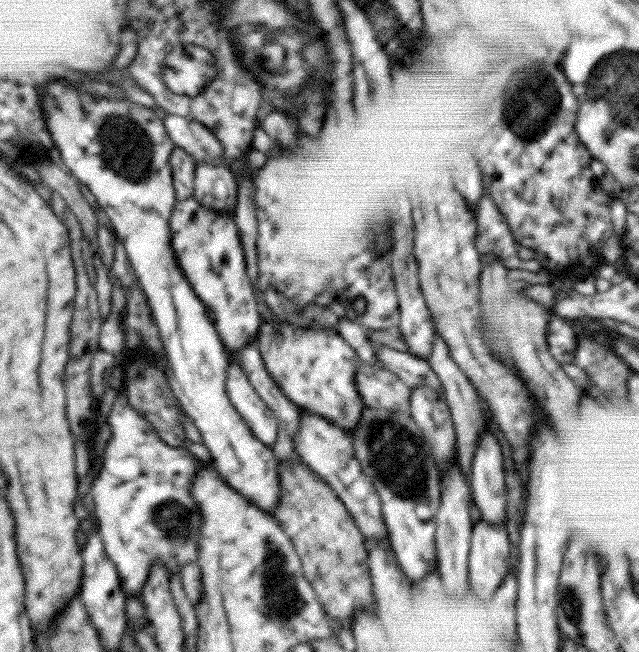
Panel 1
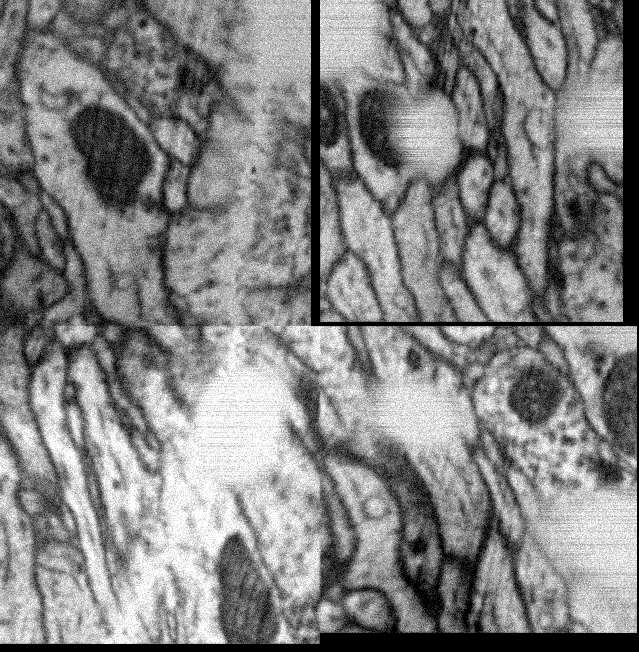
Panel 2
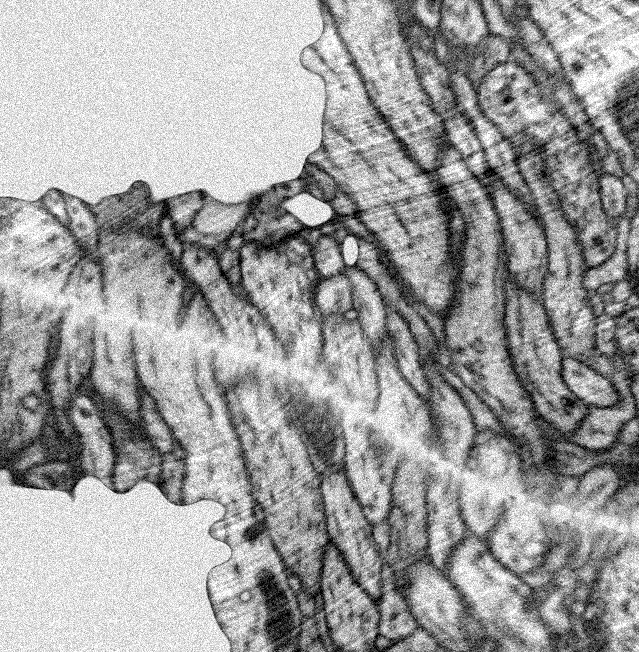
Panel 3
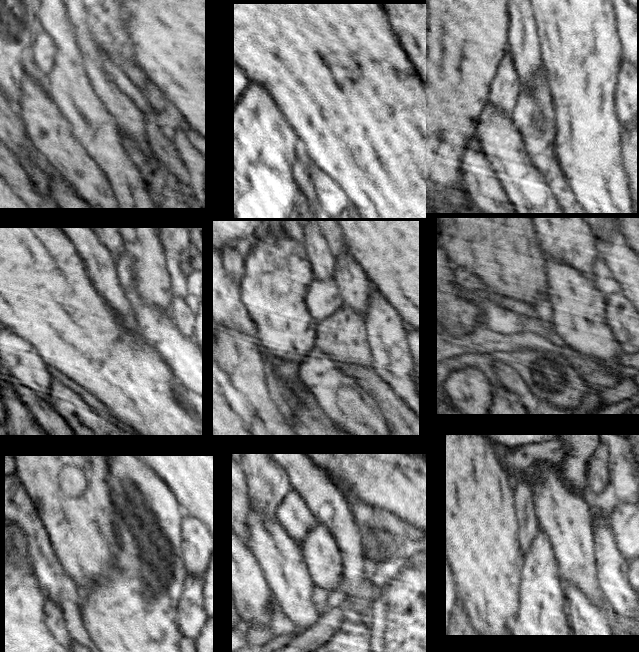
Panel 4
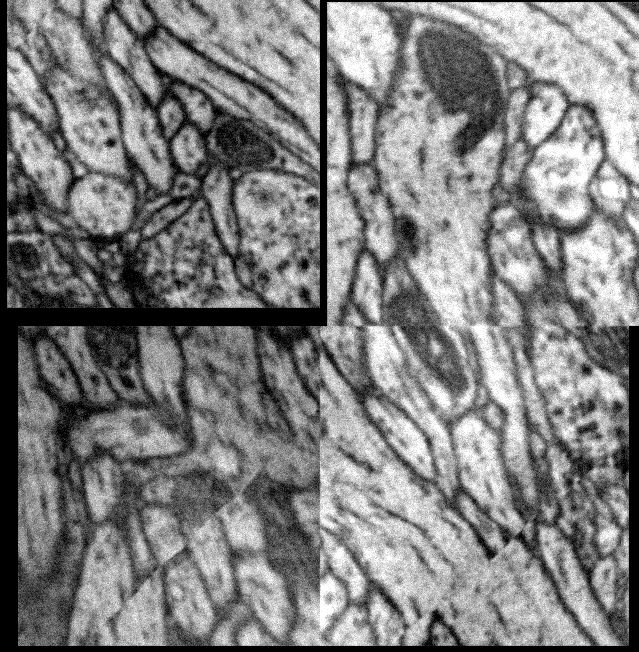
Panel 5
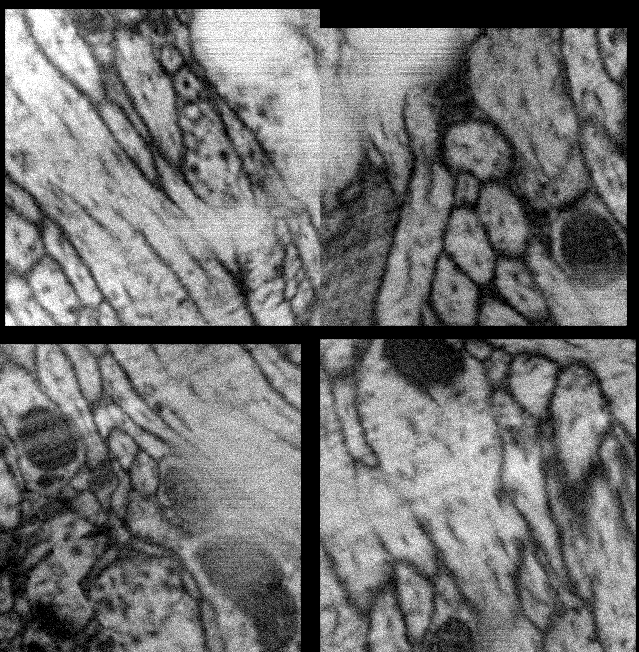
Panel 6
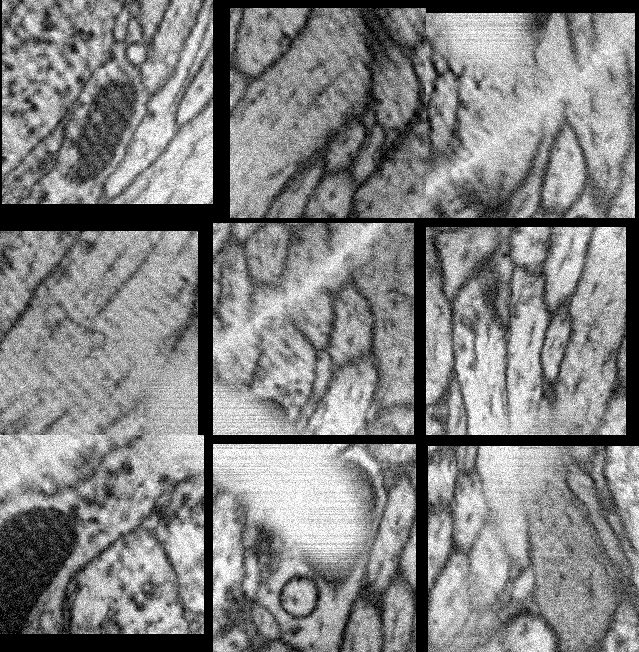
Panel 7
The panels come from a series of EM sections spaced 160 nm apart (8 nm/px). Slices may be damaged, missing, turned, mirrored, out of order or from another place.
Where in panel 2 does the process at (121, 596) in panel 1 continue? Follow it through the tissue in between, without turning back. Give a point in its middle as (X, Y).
(49, 386)

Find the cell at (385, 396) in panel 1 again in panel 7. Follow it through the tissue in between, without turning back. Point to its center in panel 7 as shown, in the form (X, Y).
(265, 253)

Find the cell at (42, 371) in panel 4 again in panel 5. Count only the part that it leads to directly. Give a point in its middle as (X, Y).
(137, 16)

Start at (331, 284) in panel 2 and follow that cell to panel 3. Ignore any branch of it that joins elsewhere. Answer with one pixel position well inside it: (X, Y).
(352, 622)

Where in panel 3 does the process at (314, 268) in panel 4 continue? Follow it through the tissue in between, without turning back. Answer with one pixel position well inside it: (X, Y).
(328, 261)

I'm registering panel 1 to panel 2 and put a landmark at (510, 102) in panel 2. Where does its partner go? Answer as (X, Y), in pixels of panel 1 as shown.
(532, 443)

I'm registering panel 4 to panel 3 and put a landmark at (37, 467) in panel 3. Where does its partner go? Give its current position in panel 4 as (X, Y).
(489, 443)

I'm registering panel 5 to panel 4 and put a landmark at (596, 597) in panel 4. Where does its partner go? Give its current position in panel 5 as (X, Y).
(205, 615)

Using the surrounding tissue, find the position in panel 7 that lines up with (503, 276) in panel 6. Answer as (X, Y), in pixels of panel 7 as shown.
(438, 574)

